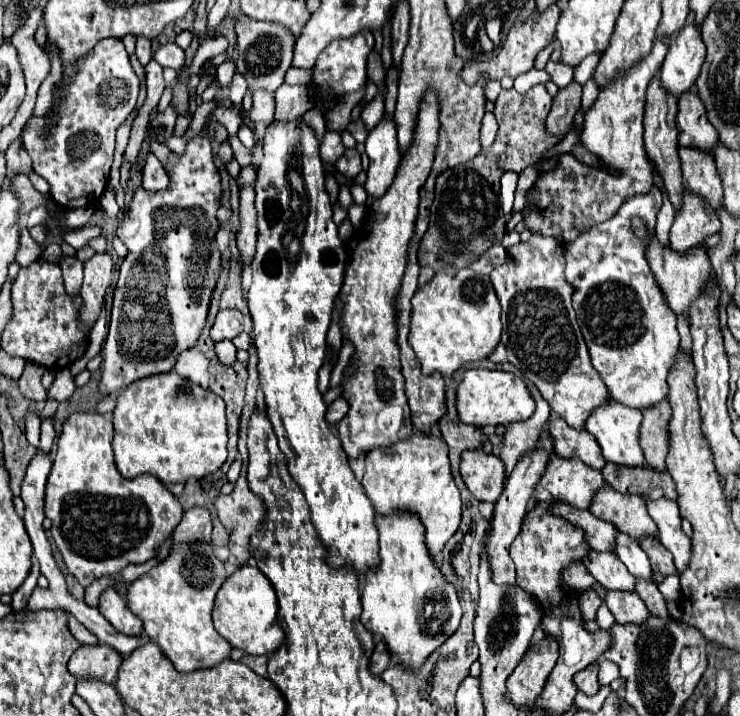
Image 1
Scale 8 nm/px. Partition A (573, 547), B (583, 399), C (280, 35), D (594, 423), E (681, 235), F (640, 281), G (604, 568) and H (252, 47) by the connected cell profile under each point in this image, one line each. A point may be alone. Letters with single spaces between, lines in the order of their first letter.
A
B
C H
D
E
F
G

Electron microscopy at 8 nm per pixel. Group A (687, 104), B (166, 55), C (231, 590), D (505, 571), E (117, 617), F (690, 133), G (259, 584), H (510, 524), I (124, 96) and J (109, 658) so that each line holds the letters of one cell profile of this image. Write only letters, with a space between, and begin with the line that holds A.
A F
B
C G
D H
E
I
J

